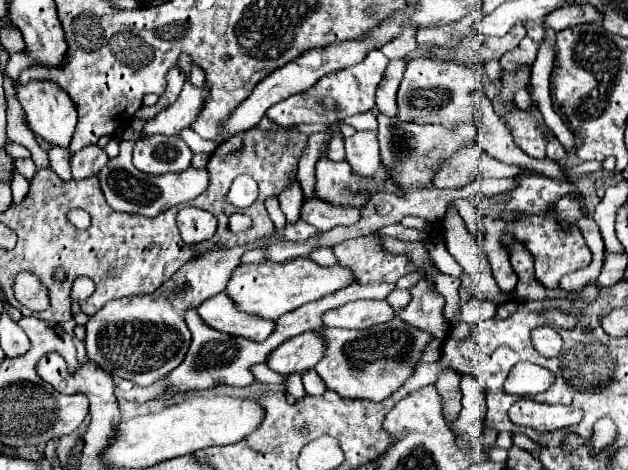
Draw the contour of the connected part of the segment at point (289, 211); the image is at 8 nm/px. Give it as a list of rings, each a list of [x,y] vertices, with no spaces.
[[[293,178],[293,186],[287,186],[281,194],[279,194],[279,202],[281,202],[281,210],[287,216],[287,222],[297,222],[299,220],[299,210],[303,204],[305,196],[301,190],[301,184],[297,182],[297,178]]]

